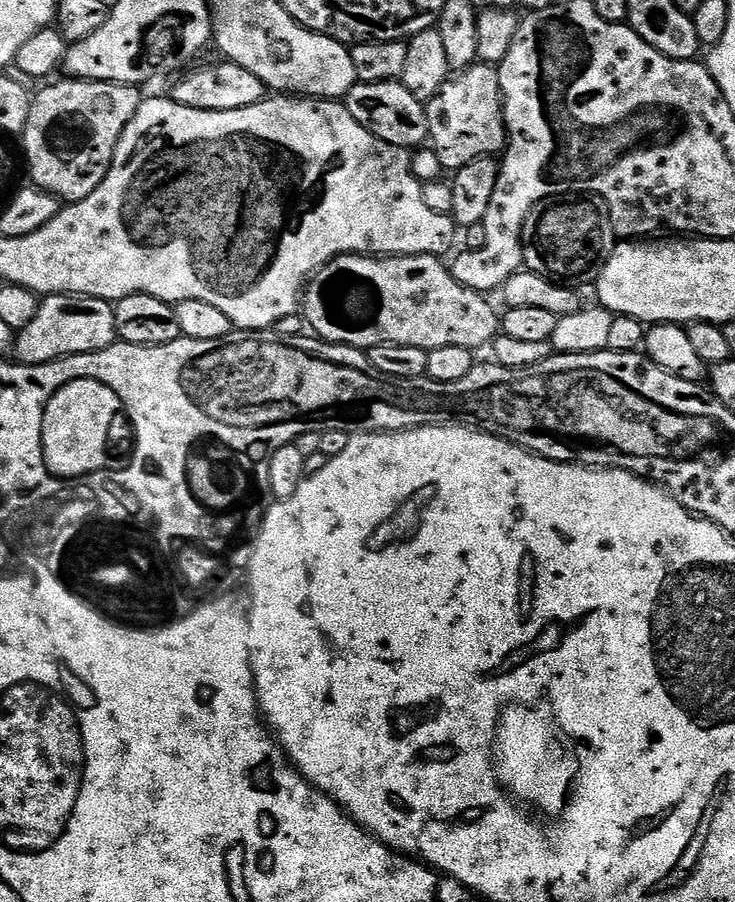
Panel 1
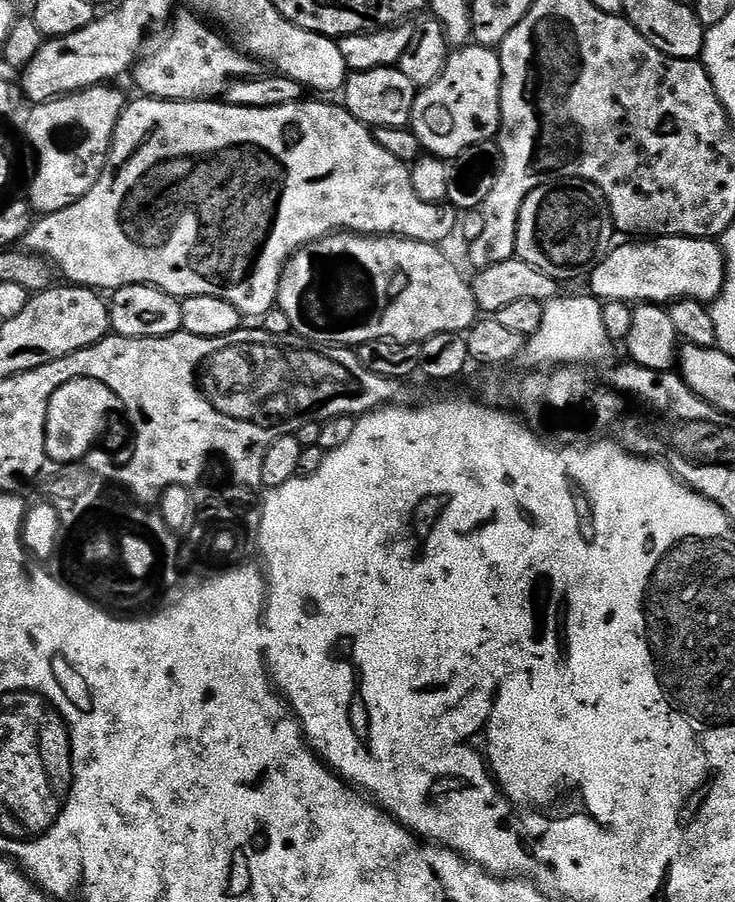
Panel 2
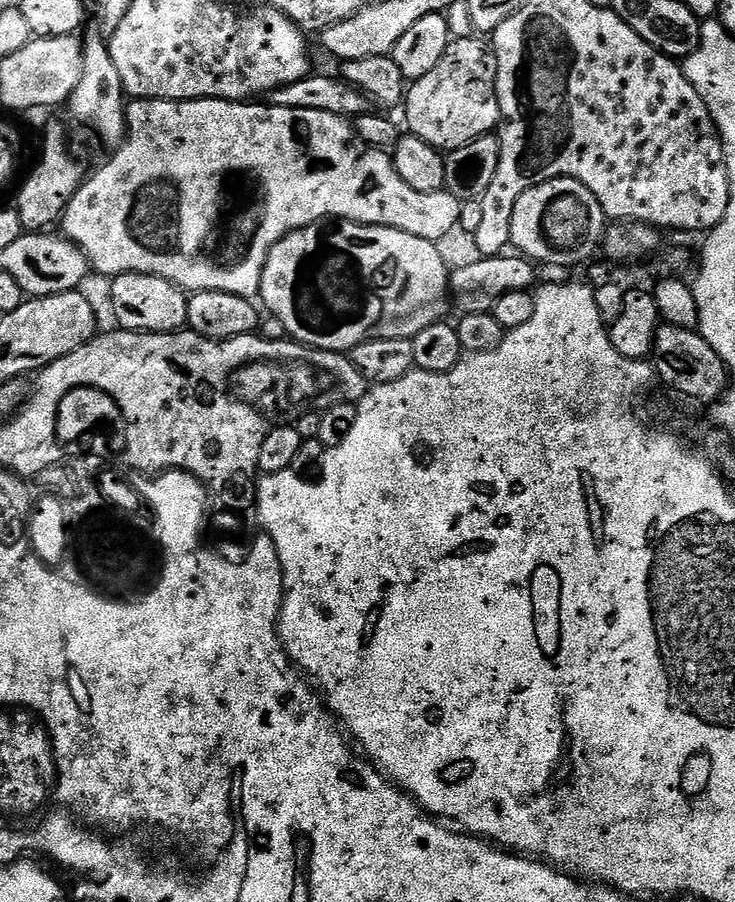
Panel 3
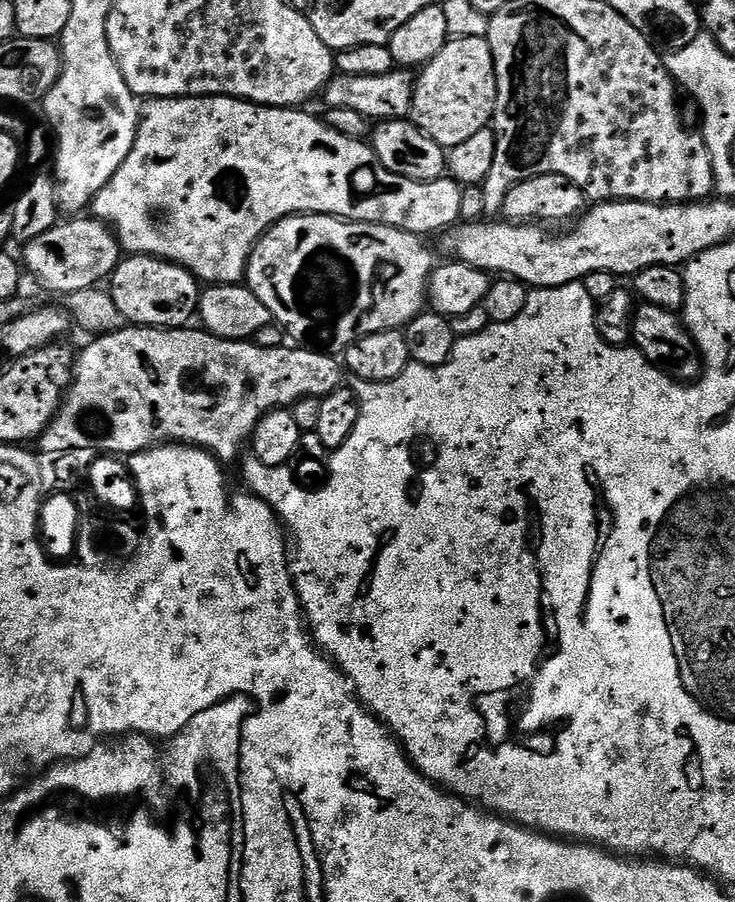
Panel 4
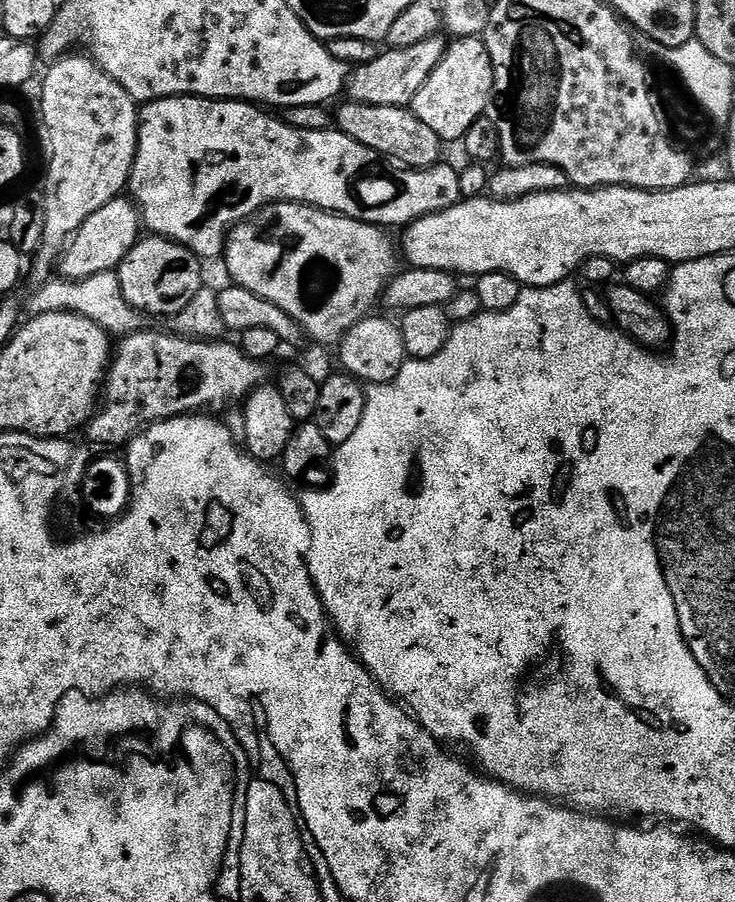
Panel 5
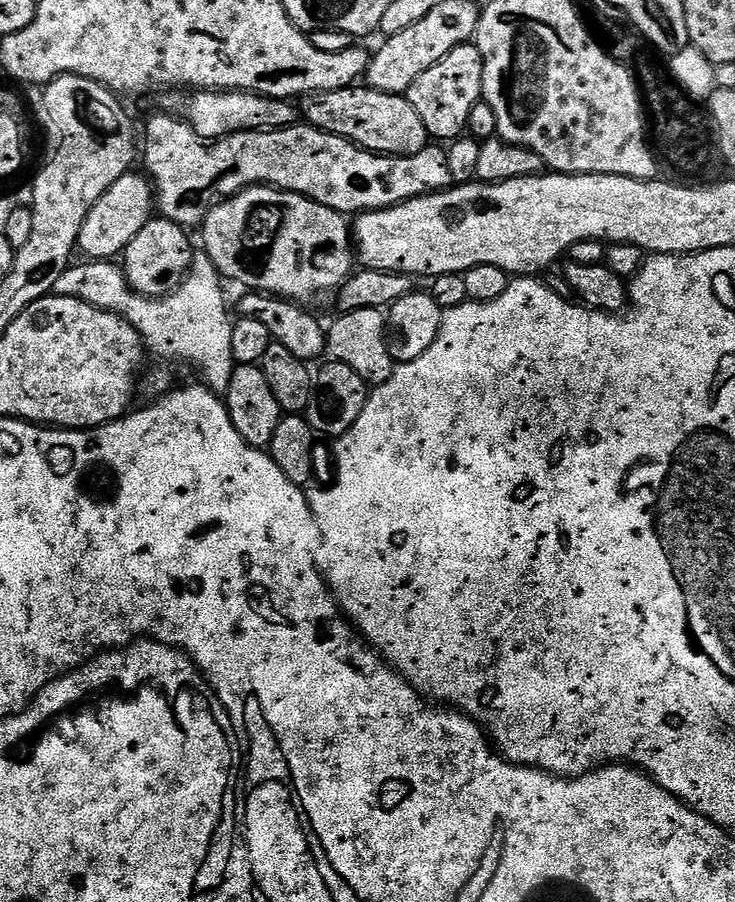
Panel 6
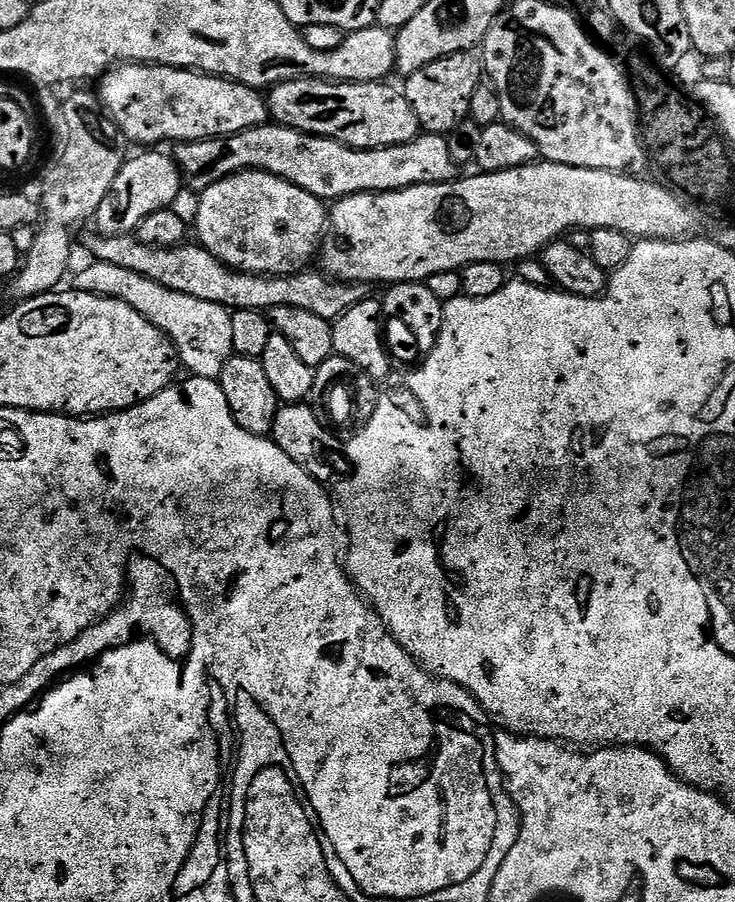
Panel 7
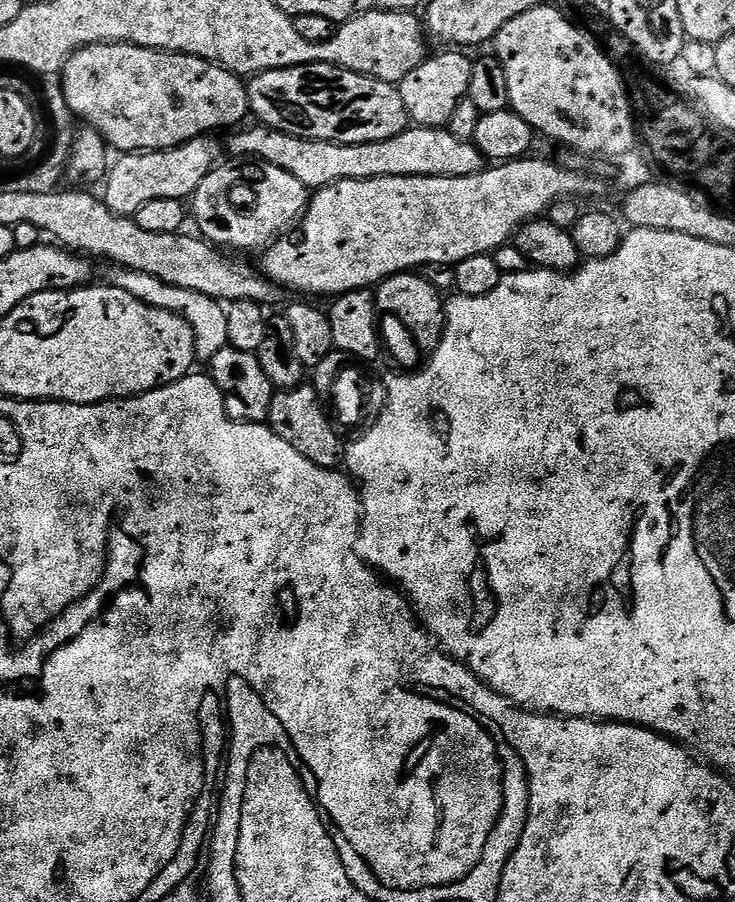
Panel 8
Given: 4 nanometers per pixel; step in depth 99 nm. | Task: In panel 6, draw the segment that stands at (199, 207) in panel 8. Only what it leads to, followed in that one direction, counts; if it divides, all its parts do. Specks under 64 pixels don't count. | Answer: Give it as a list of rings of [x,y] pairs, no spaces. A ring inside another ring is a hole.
[[[253,186],[237,196],[229,197],[208,212],[202,225],[204,248],[207,259],[221,277],[245,284],[245,289],[261,294],[271,294],[291,300],[301,306],[311,305],[311,300],[327,292],[339,293],[348,283],[357,267],[358,257],[354,251],[354,232],[345,213],[335,212],[297,192],[286,192],[283,188]]]

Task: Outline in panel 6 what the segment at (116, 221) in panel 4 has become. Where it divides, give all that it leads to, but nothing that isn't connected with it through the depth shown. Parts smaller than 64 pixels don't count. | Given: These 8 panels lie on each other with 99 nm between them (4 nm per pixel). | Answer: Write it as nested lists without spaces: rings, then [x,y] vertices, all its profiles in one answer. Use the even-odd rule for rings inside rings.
[[[159,114],[160,116],[152,116],[148,120],[148,145],[142,148],[142,164],[146,169],[147,175],[150,177],[154,185],[154,200],[158,205],[158,212],[163,219],[172,220],[176,224],[181,224],[184,228],[192,230],[194,226],[203,225],[204,219],[208,217],[208,212],[216,205],[223,203],[229,197],[237,196],[246,188],[253,186],[271,186],[274,188],[283,188],[286,192],[297,192],[299,196],[310,198],[314,202],[318,202],[322,206],[326,206],[335,212],[345,214],[359,214],[361,212],[376,212],[379,208],[392,208],[395,204],[401,204],[407,200],[413,200],[419,196],[429,196],[431,192],[442,192],[445,188],[453,187],[450,178],[450,162],[448,161],[447,151],[440,146],[429,146],[424,148],[418,154],[413,156],[382,156],[379,152],[367,152],[365,148],[358,144],[353,144],[350,140],[343,140],[341,136],[335,136],[329,132],[323,132],[321,128],[314,128],[304,122],[297,122],[291,128],[283,128],[282,130],[274,130],[273,132],[233,132],[230,136],[222,136],[218,140],[211,142],[203,140],[203,138],[192,129],[191,124],[187,120],[171,114]]]

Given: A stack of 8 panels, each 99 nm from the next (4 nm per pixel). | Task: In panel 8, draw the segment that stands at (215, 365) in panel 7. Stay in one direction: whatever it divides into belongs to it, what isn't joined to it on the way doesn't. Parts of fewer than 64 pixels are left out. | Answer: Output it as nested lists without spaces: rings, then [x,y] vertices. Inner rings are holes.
[[[120,270],[117,273],[116,280],[114,280],[115,287],[134,294],[134,298],[138,298],[158,310],[168,310],[181,316],[191,326],[194,330],[196,354],[201,361],[211,362],[214,354],[218,354],[218,350],[228,347],[226,308],[221,301],[210,298],[206,294],[198,294],[194,290],[182,290],[182,286],[170,286],[150,274],[129,272],[127,270]]]

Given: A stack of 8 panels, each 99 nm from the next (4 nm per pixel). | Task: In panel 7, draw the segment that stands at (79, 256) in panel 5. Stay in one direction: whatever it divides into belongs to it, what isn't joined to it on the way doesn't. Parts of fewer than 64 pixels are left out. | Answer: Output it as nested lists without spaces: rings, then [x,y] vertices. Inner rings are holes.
[[[144,150],[141,156],[125,159],[122,170],[118,170],[118,178],[114,178],[114,186],[110,186],[110,194],[102,198],[102,206],[98,206],[94,217],[95,231],[102,236],[127,236],[135,233],[136,227],[150,214],[163,208],[172,208],[180,196],[182,173],[180,165],[171,155],[163,156],[160,150]]]

